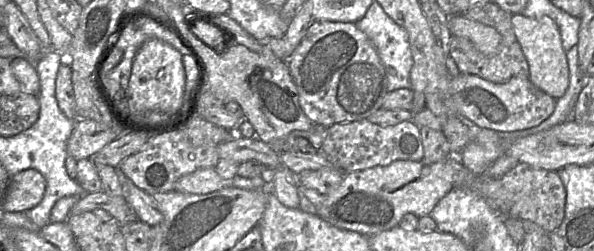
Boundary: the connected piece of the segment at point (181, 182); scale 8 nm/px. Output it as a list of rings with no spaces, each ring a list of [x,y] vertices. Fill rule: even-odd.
[[[205,168],[179,178],[173,190],[186,194],[209,194],[225,187],[232,187],[232,180],[222,179],[215,168]]]

